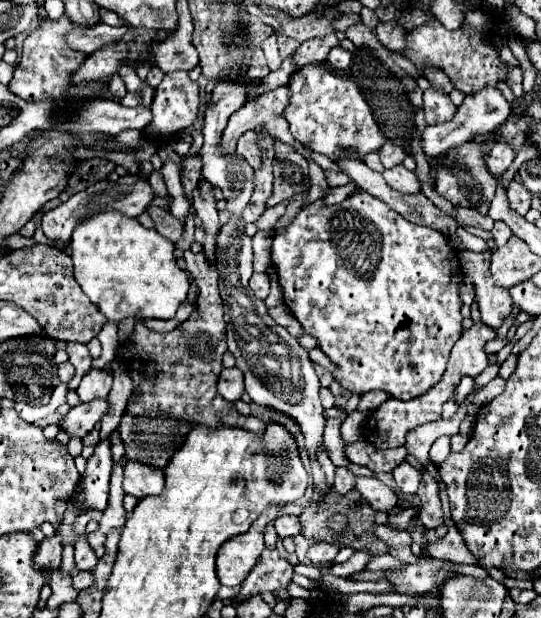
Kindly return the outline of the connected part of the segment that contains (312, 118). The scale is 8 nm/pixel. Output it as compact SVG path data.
M306 64L290 76L290 98L288 108L284 108L284 118L290 126L294 138L298 138L310 150L338 160L342 156L356 156L364 160L368 152L378 152L386 142L380 132L370 106L366 104L358 86L342 76L332 74L320 64Z

